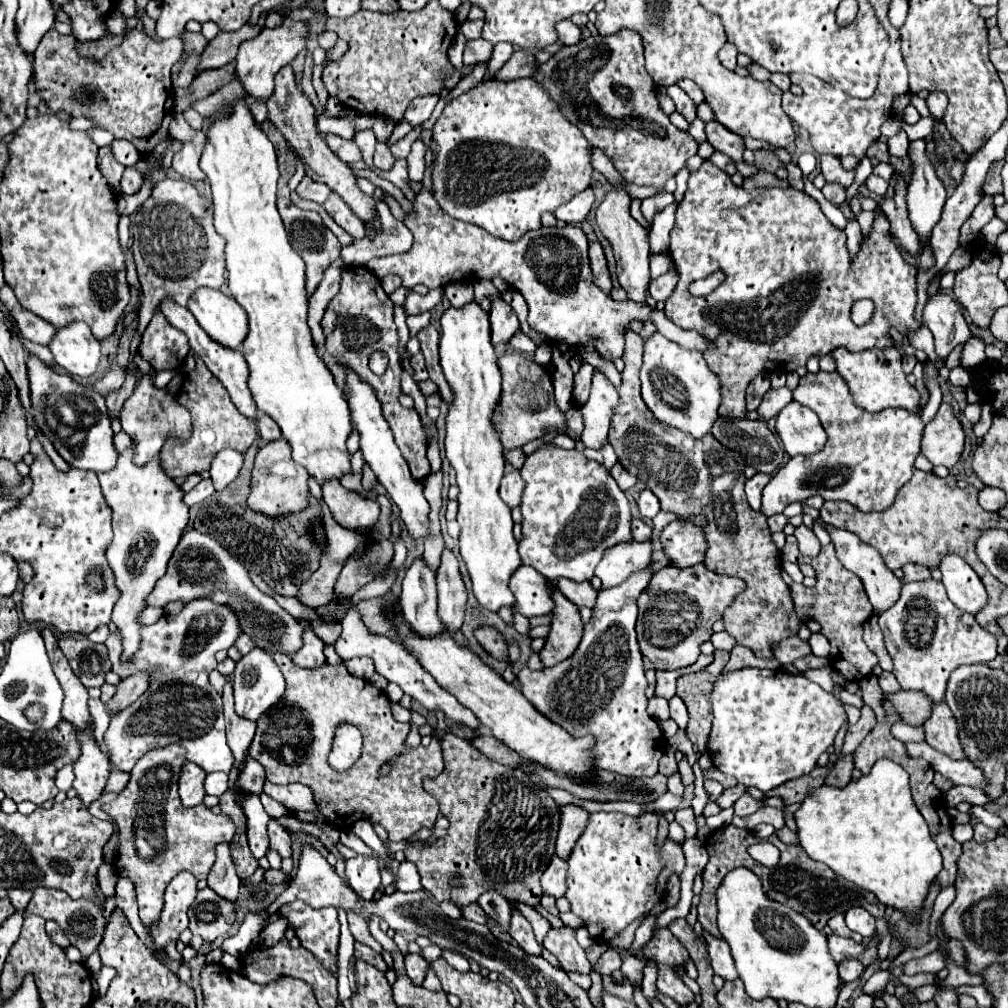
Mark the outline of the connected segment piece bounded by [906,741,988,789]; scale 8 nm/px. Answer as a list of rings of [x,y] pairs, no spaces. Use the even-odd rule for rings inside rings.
[[[910,741],[910,743],[906,743],[906,751],[914,759],[928,761],[932,771],[944,775],[954,785],[968,785],[968,787],[974,787],[974,789],[988,787],[988,781],[984,779],[984,773],[972,761],[968,761],[968,759],[964,759],[964,761],[950,759],[948,755],[938,753],[936,749],[928,747],[926,741],[922,741],[922,743],[912,743]]]

